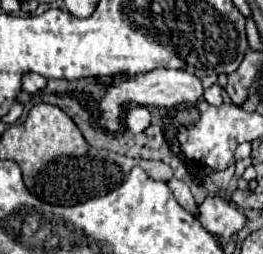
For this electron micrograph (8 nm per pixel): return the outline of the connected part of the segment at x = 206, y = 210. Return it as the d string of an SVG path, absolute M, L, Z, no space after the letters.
M206 198L198 206L198 220L210 234L218 238L230 238L246 224L246 218L236 210L236 206L222 198Z

